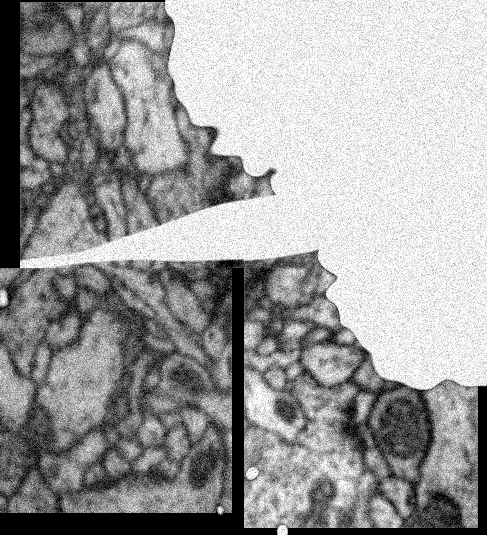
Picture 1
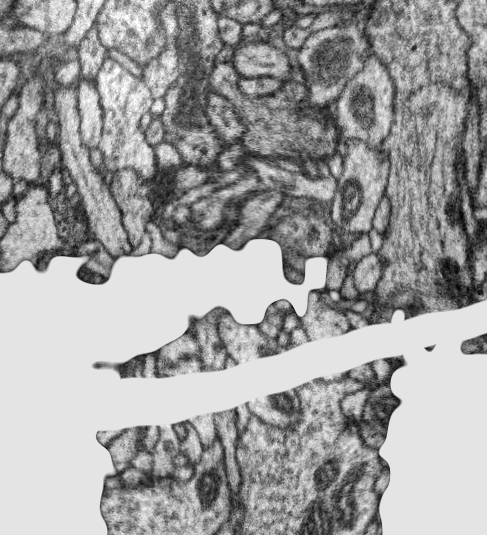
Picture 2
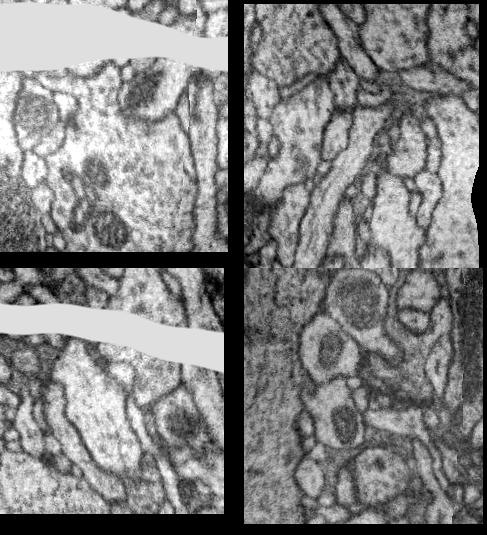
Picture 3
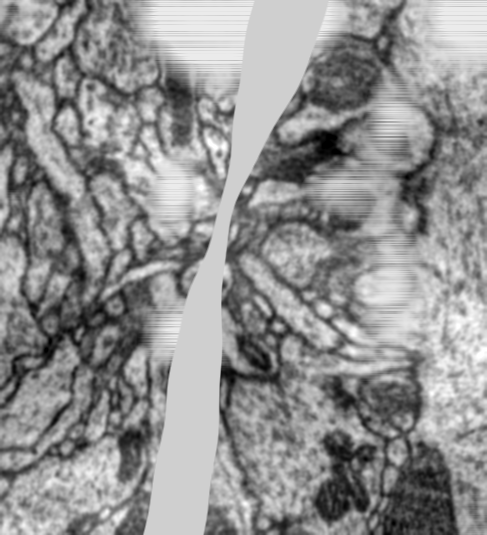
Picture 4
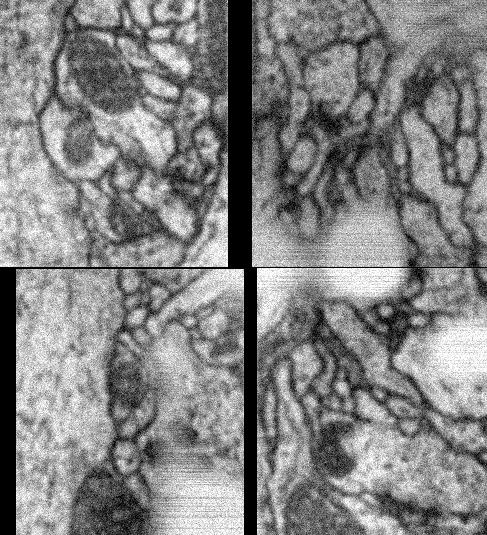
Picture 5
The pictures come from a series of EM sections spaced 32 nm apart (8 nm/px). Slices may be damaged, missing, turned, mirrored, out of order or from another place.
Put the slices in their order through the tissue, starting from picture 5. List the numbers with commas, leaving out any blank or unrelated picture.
5, 4, 3, 2, 1

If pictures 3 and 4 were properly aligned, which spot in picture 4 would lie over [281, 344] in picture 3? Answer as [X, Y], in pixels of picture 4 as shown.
[454, 134]

